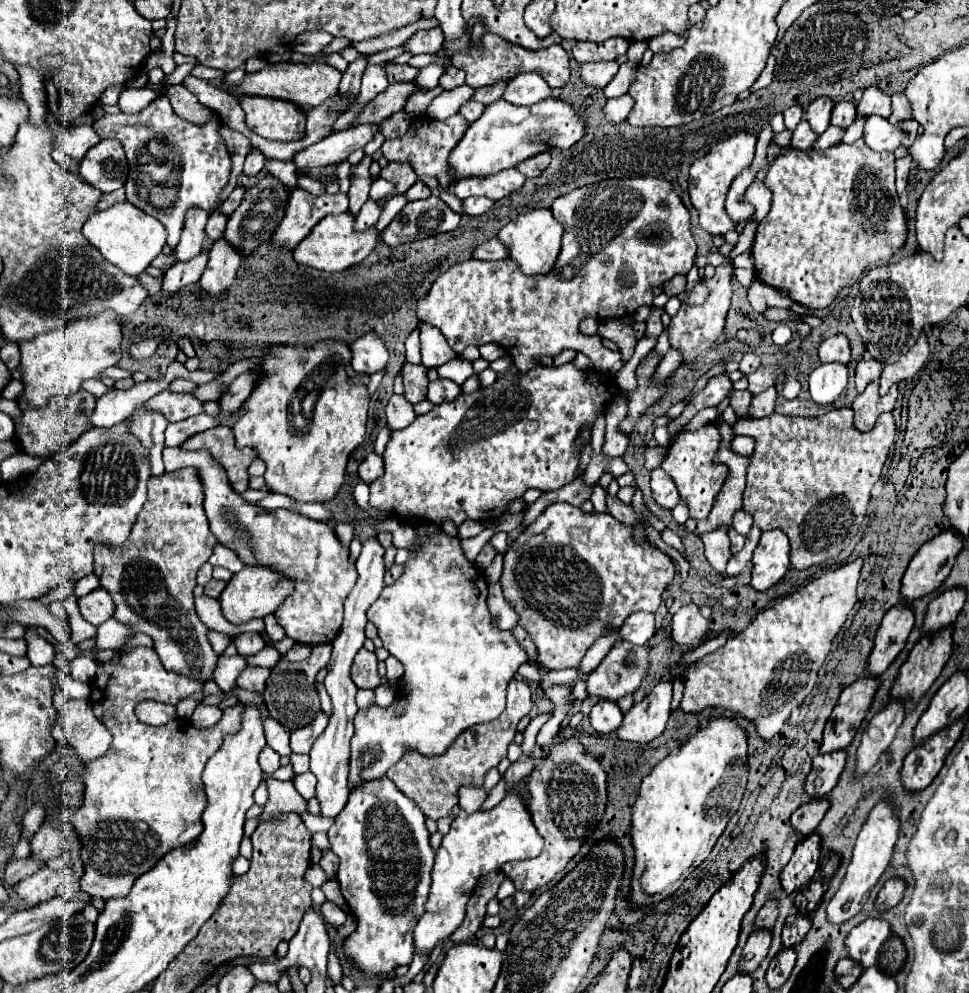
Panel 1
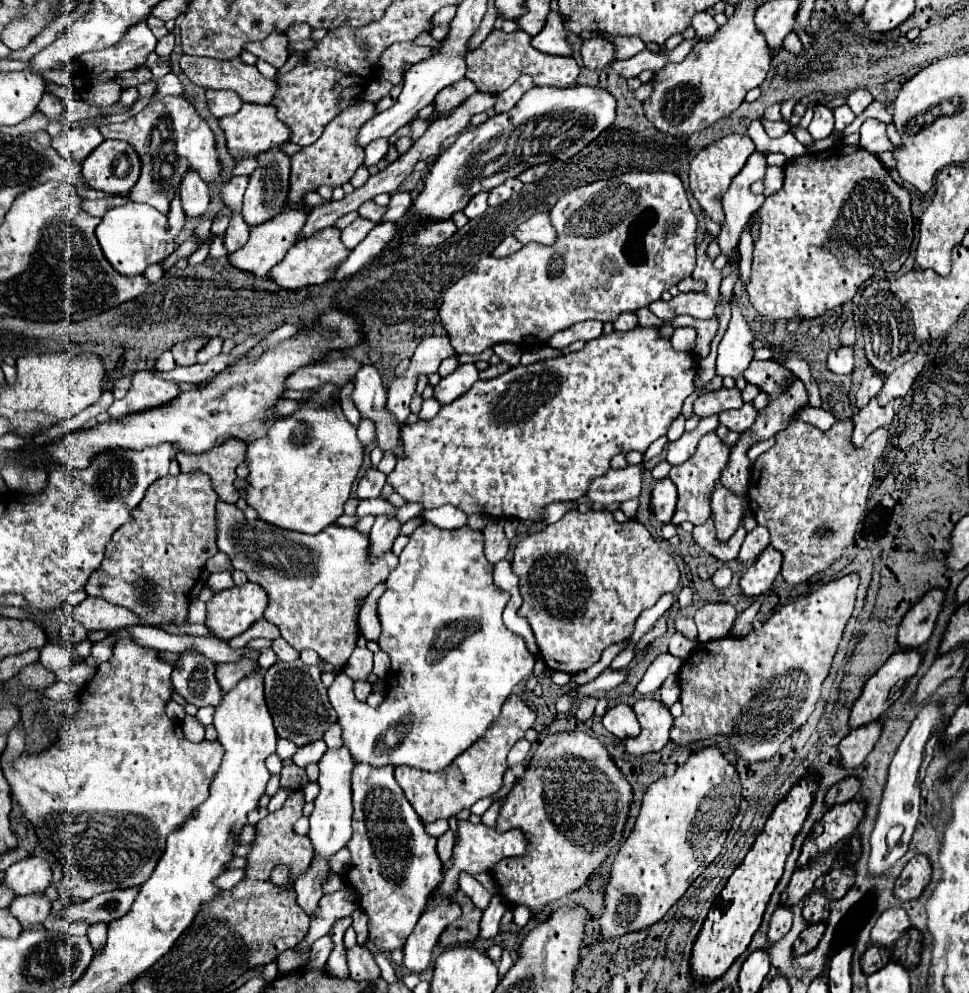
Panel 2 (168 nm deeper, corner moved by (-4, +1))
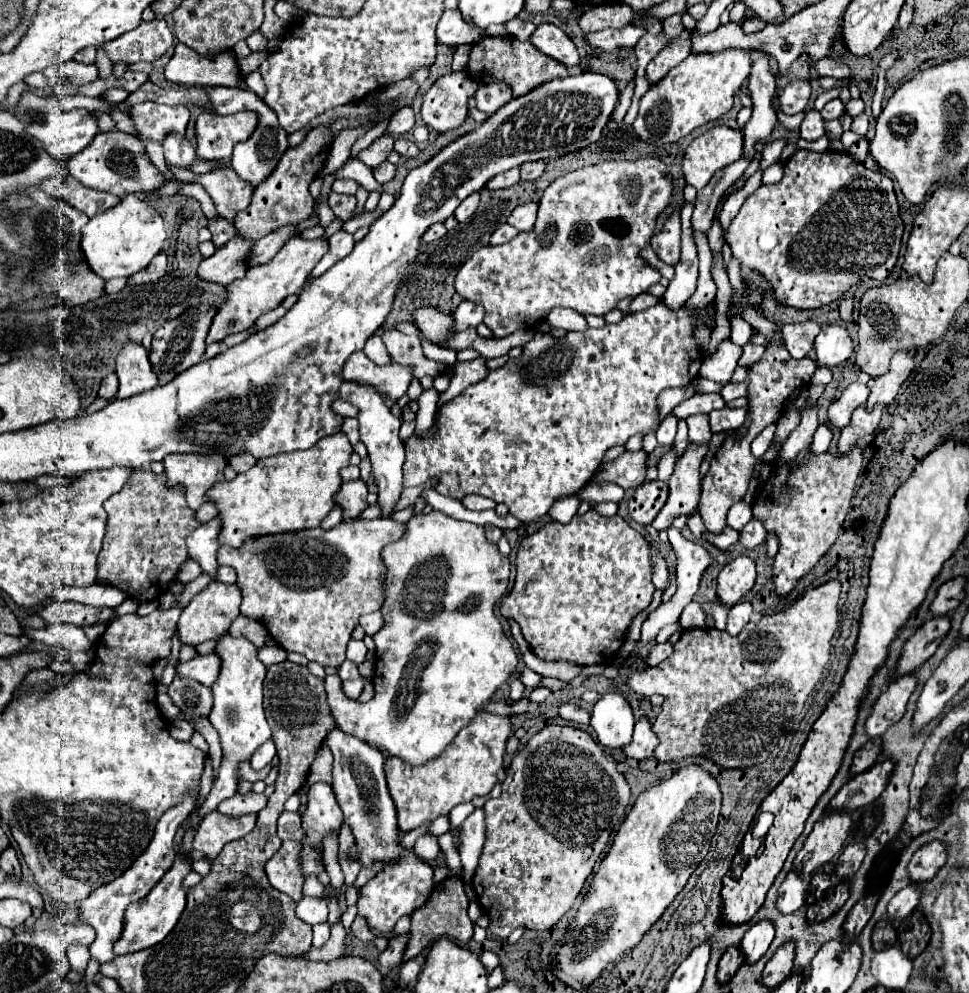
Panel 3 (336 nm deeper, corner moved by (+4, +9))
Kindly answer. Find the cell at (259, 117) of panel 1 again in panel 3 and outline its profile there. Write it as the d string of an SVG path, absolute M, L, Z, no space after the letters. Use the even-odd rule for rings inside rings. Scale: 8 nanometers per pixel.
M243 110L229 116L201 112L195 122L197 158L201 160L229 160L233 146L251 136L257 126L257 114Z

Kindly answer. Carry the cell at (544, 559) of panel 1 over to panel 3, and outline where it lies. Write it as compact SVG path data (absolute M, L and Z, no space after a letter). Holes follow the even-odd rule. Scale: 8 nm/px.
M589 510L585 516L573 516L569 524L547 522L541 530L525 536L517 552L515 570L513 590L501 600L499 612L521 626L531 650L547 662L563 660L579 666L611 664L625 642L631 620L651 604L655 592L647 540L621 516L607 518L595 510Z

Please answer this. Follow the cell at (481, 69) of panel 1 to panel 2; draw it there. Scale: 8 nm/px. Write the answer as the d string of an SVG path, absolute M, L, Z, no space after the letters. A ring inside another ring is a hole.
M493 30L475 50L467 52L465 60L467 60L465 76L475 82L479 92L489 92L489 94L499 94L507 90L521 74L531 74L537 86L555 86L555 88L573 86L579 74L579 66L573 56L557 58L557 56L541 54L531 46L531 36L521 30L515 30L513 34L507 34L503 30Z

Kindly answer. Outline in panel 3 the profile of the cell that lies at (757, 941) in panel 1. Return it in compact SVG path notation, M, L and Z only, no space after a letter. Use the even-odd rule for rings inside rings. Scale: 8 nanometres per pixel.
M791 870L785 878L785 882L779 888L779 898L777 898L777 908L783 914L797 912L805 904L805 894L807 894L809 880L803 878L797 870Z

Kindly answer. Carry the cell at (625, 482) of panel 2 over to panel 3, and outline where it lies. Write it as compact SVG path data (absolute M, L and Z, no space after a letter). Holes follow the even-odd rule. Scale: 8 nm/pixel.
M625 452L609 464L601 464L601 470L595 474L597 482L615 482L621 488L637 488L647 480L647 452Z

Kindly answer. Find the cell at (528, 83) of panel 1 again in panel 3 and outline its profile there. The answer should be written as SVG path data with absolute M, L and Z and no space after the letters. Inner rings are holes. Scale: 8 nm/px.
M481 84L475 92L475 106L487 114L495 114L509 100L511 90L507 84Z

